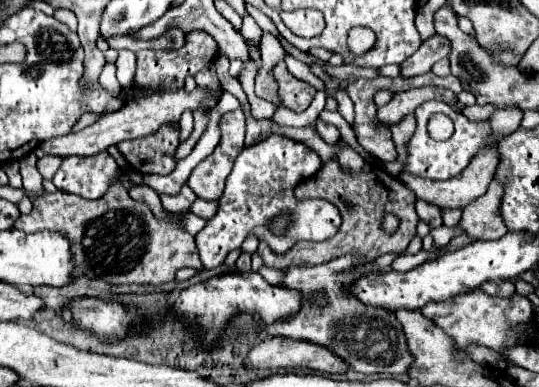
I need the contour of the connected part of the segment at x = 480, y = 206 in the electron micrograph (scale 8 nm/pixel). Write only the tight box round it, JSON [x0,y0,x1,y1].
[460,179,506,239]

